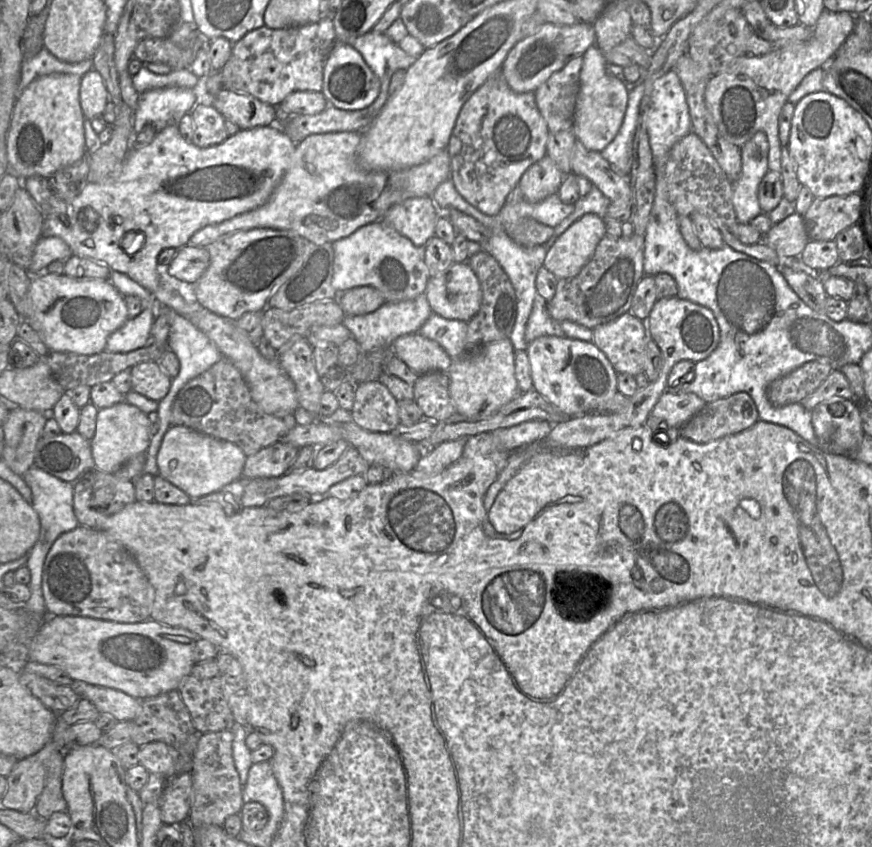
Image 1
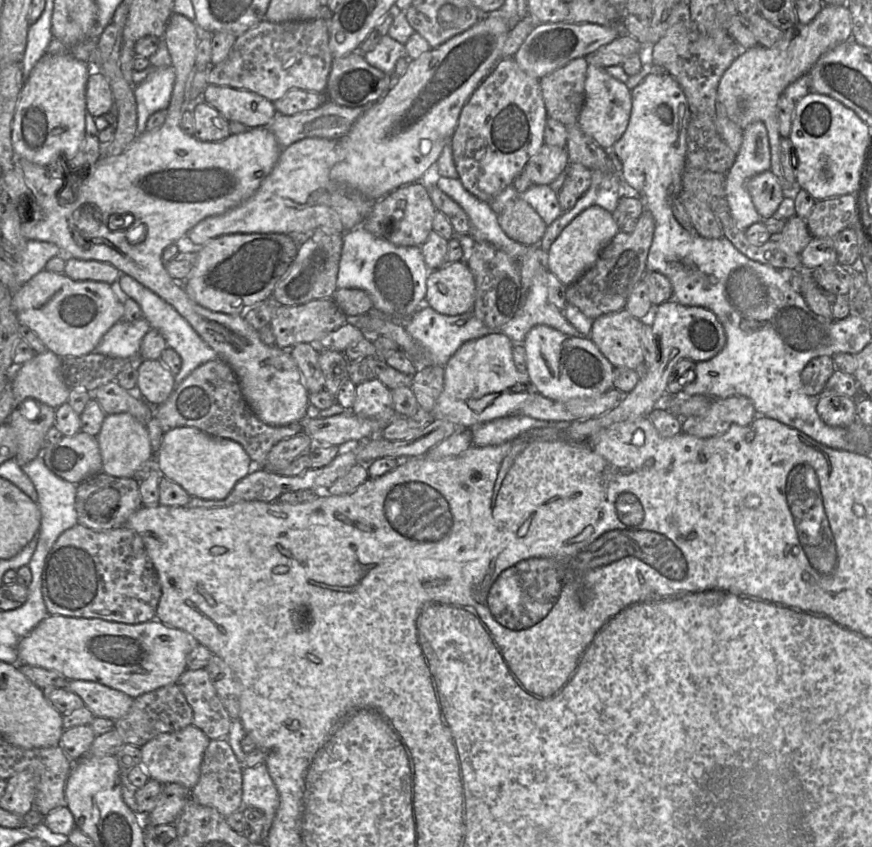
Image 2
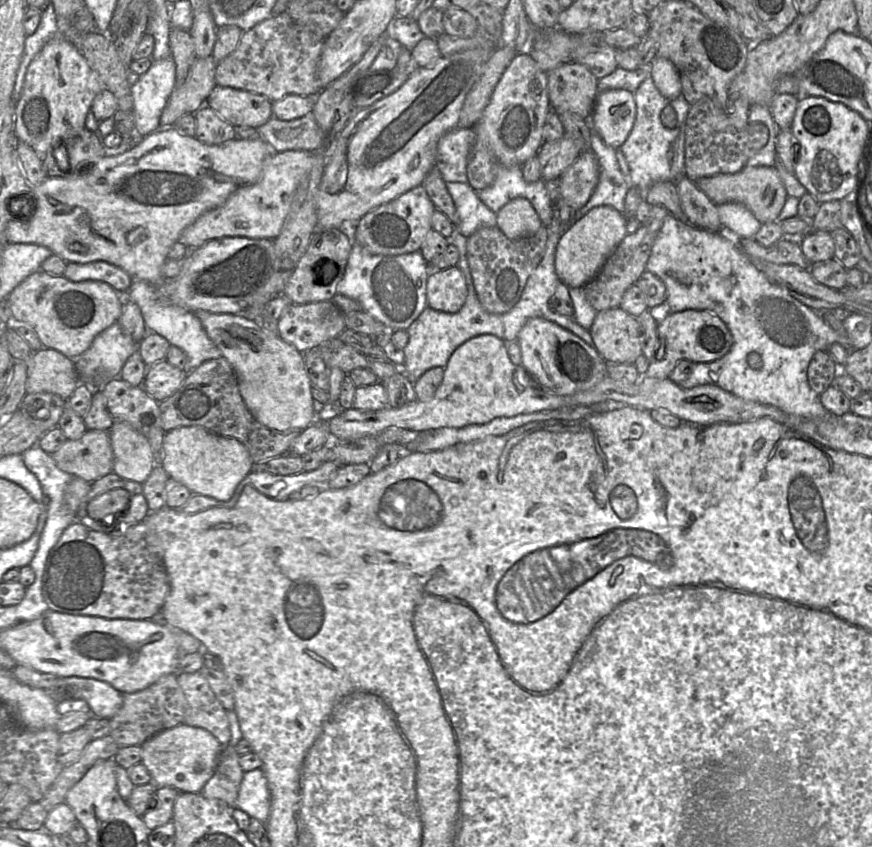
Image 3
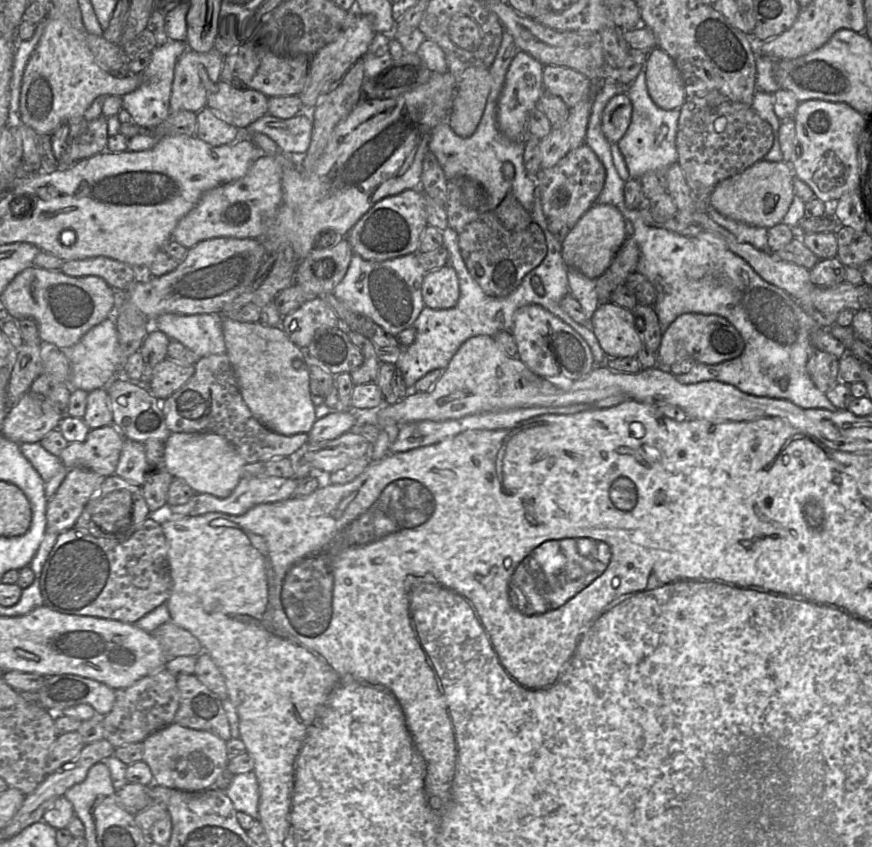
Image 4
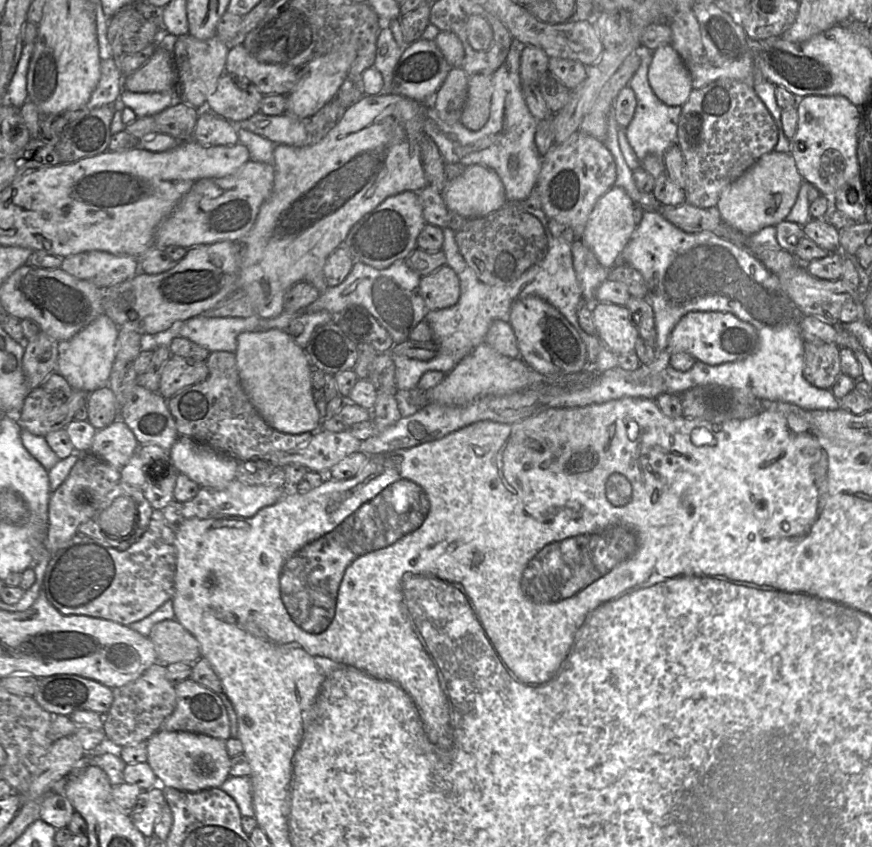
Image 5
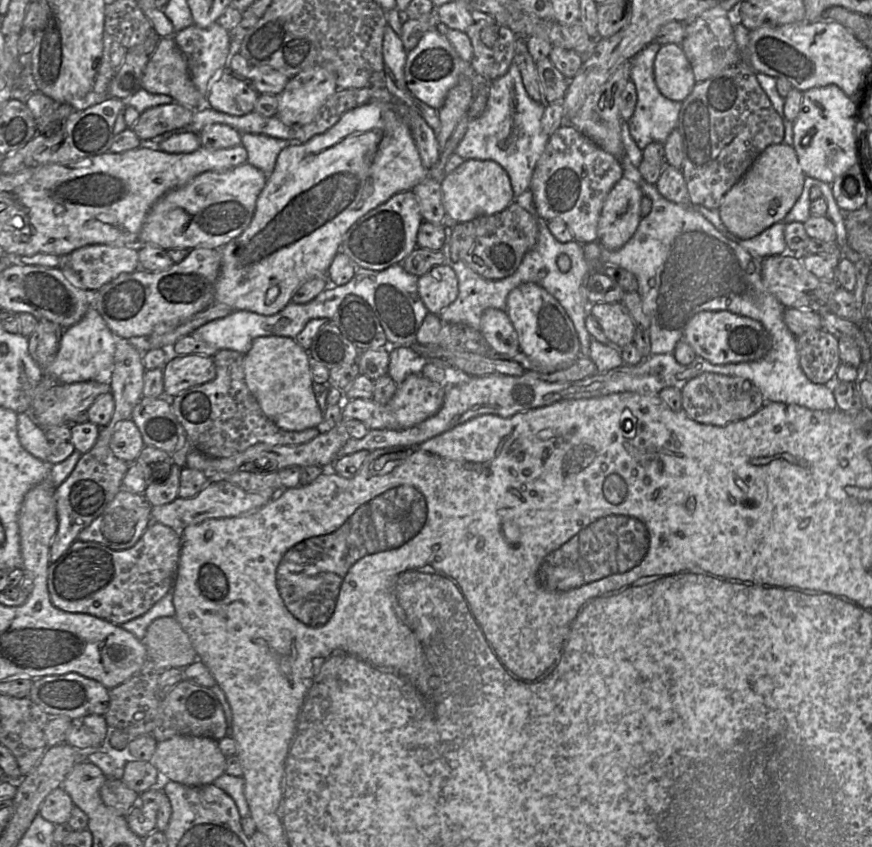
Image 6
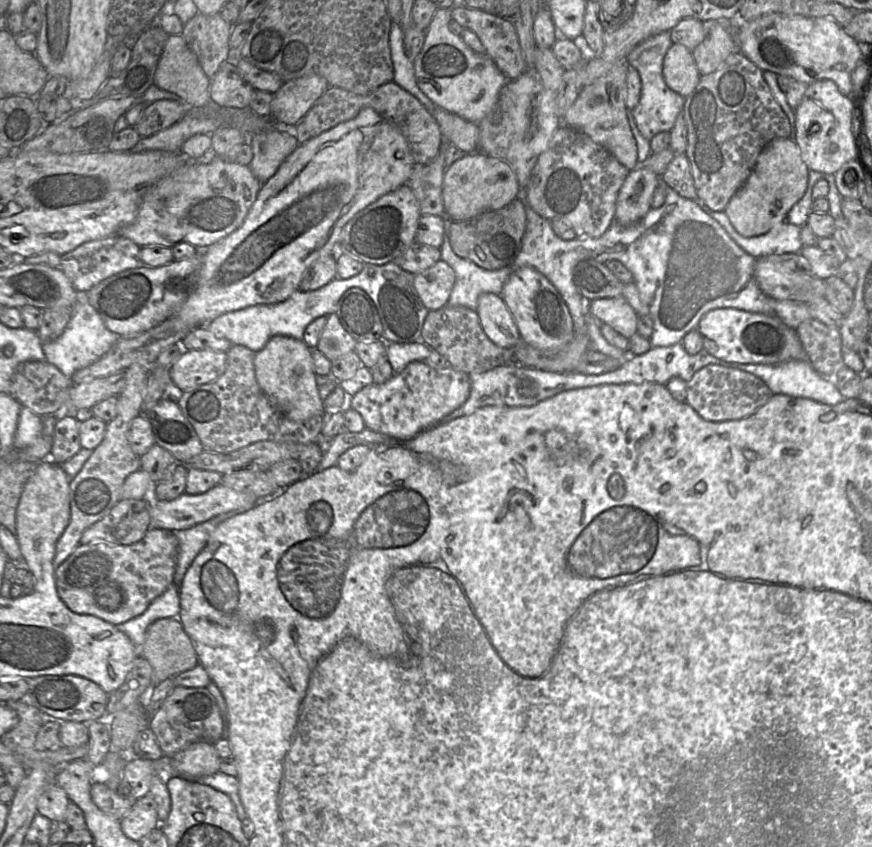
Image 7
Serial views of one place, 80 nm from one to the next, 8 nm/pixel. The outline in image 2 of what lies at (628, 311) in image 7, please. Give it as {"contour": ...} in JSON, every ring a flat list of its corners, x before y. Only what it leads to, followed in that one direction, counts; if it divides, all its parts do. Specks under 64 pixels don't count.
{"contour":[[626,309,601,315,593,321,590,339,614,368,635,370,644,361,643,324]]}

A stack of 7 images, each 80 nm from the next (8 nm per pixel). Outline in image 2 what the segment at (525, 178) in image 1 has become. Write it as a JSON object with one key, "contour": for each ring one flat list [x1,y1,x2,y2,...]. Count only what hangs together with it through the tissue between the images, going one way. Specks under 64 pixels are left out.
{"contour":[[544,144,525,166,525,172,533,185,550,185,570,165,565,148]]}

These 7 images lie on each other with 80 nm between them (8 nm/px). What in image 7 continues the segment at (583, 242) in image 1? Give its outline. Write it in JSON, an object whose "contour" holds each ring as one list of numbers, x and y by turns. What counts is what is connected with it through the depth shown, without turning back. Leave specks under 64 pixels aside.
{"contour":[[648,167,630,171,617,195,614,222,627,226,642,219,651,208,658,185,660,177]]}

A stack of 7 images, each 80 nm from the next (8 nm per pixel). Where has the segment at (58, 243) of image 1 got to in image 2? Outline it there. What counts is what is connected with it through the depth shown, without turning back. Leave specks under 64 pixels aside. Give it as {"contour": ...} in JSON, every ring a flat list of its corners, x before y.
{"contour":[[28,240,17,262,16,281,23,285,34,275,45,269,46,263,53,257,61,255,61,249,54,243]]}

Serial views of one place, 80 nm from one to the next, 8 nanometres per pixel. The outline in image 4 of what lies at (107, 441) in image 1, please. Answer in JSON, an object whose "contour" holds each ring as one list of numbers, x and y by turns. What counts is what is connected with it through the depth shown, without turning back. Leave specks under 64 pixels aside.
{"contour":[[125,439,115,474,133,484,143,486,148,473,144,443]]}

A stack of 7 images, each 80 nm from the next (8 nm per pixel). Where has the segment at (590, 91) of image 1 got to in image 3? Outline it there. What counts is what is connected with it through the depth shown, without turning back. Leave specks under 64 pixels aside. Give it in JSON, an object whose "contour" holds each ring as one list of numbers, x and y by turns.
{"contour":[[610,89,596,95,589,122,606,145,617,149,627,138,634,117,634,94,628,90]]}

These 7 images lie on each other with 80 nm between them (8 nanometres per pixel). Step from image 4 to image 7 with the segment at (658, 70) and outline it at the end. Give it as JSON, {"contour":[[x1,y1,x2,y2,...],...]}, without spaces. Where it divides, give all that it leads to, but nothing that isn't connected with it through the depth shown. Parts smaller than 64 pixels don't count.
{"contour":[[672,44,663,60,663,78,667,86,684,98,700,81,692,51,681,44]]}

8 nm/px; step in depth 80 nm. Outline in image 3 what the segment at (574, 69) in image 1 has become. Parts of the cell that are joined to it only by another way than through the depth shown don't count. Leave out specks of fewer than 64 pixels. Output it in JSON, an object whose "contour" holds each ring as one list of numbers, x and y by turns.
{"contour":[[565,62,546,73,551,109,557,115,567,111,589,119,598,94,598,79,590,70,577,62]]}

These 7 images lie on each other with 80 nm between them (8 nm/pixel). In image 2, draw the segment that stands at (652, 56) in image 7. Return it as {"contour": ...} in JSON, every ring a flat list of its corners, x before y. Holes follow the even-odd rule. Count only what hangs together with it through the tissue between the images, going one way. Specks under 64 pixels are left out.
{"contour":[[654,69,631,91,631,113,627,128,610,150,622,163,621,179,624,186,641,198,646,210,653,212,656,221,661,220,661,224,666,217,673,216,669,206,682,192,690,115,686,96,678,82,670,74],[663,104,673,112,671,124,665,124,657,114,657,108]]}

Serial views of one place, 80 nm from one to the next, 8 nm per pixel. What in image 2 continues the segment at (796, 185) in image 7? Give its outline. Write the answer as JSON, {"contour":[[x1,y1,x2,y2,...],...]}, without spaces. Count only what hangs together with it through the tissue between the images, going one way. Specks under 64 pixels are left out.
{"contour":[[767,170,752,177,746,187,761,218,773,217,784,199,782,187,773,172]]}

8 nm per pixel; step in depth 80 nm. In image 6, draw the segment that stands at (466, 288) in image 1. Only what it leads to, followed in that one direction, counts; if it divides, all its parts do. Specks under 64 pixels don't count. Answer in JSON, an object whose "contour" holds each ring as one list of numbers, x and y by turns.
{"contour":[[441,264,418,277,418,292,429,313,439,314,458,296,458,279,454,270]]}

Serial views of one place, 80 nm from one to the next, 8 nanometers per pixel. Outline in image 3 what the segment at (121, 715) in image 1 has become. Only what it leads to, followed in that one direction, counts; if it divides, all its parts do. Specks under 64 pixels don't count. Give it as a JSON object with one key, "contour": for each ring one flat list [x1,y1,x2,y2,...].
{"contour":[[59,677,55,684,45,691,57,704,66,700,81,699,86,701,90,707,90,714,97,718,111,719,123,704,123,694,107,682,93,678]]}

